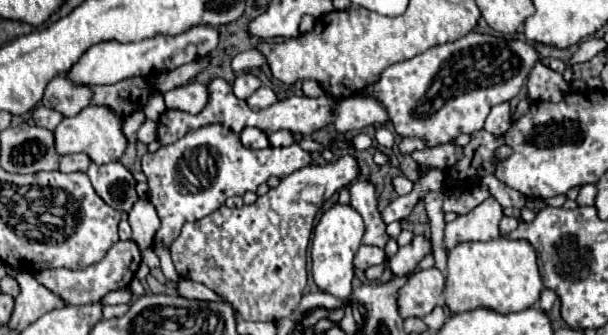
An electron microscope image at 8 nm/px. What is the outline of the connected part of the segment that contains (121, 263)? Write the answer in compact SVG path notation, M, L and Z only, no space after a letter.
M127 240L127 242L117 242L111 246L111 250L107 252L107 256L97 262L97 264L91 264L89 268L85 270L67 270L67 268L57 268L57 270L41 270L35 274L37 282L43 284L47 290L51 290L53 294L57 294L65 304L95 304L99 302L107 292L111 290L121 290L121 288L127 288L137 272L141 264L141 252L137 248L137 244L133 240Z

